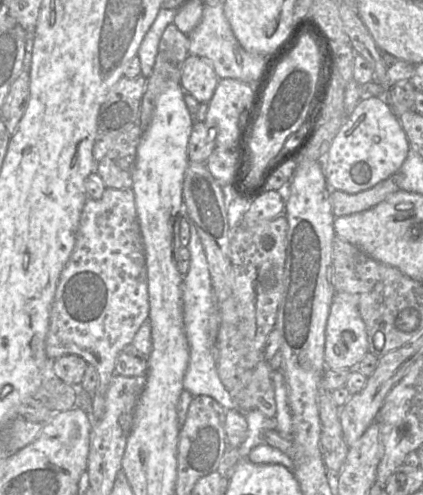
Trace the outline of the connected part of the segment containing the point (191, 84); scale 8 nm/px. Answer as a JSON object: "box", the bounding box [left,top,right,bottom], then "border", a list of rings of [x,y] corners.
{"box":[180,54,219,103],"border":[[[189,54],[182,66],[180,85],[199,103],[209,103],[219,82],[207,59]]]}

